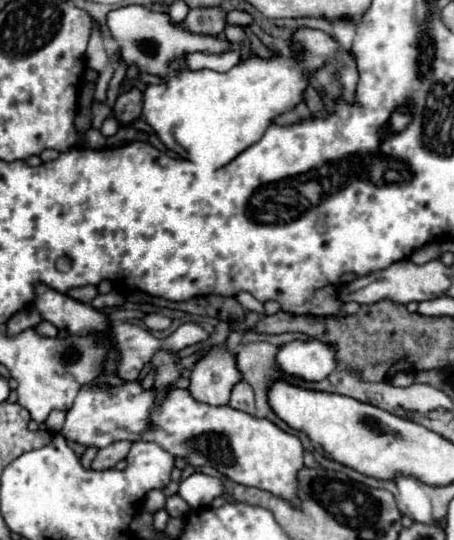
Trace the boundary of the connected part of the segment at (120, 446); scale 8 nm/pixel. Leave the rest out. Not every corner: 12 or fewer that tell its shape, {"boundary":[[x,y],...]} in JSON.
{"boundary":[[117,441],[97,451],[91,469],[115,467],[127,457],[129,441]]}

